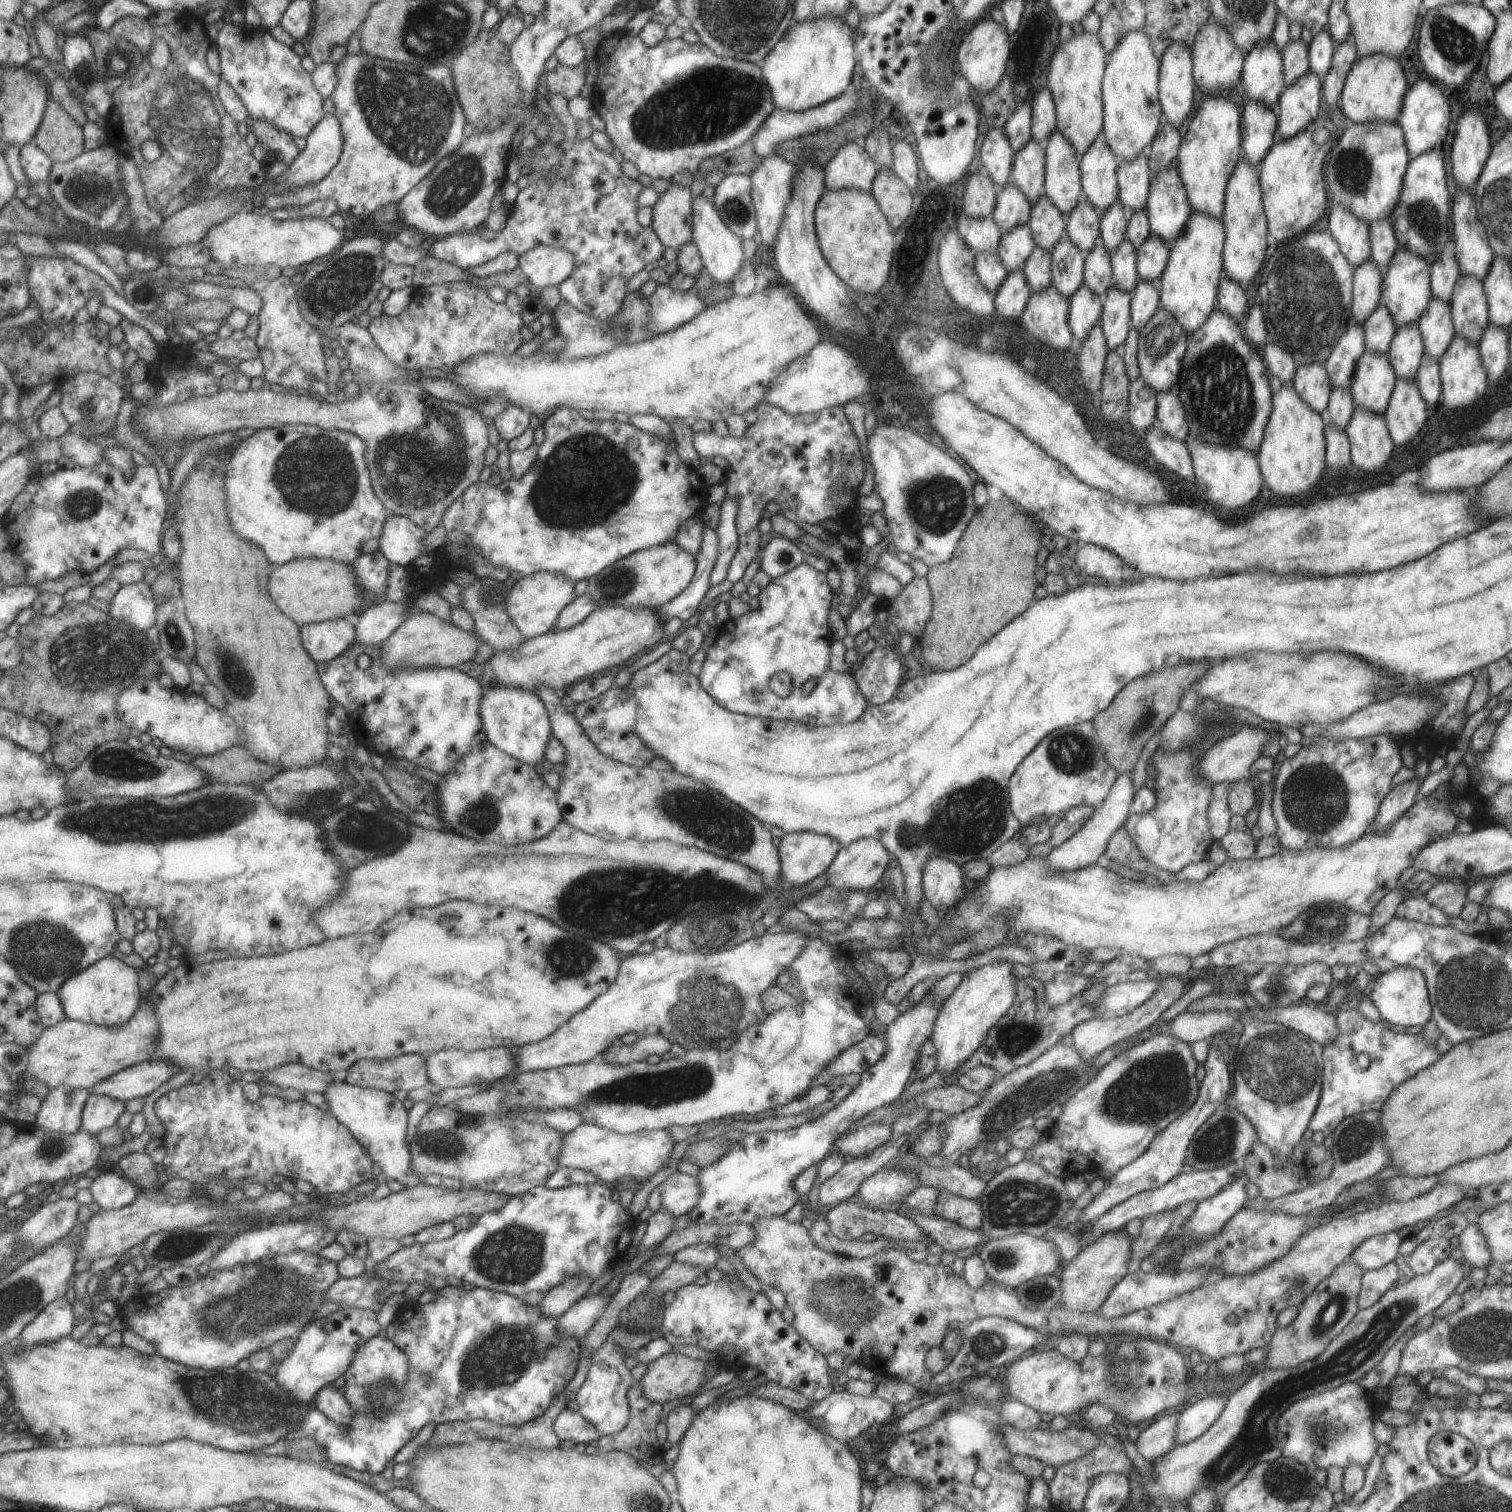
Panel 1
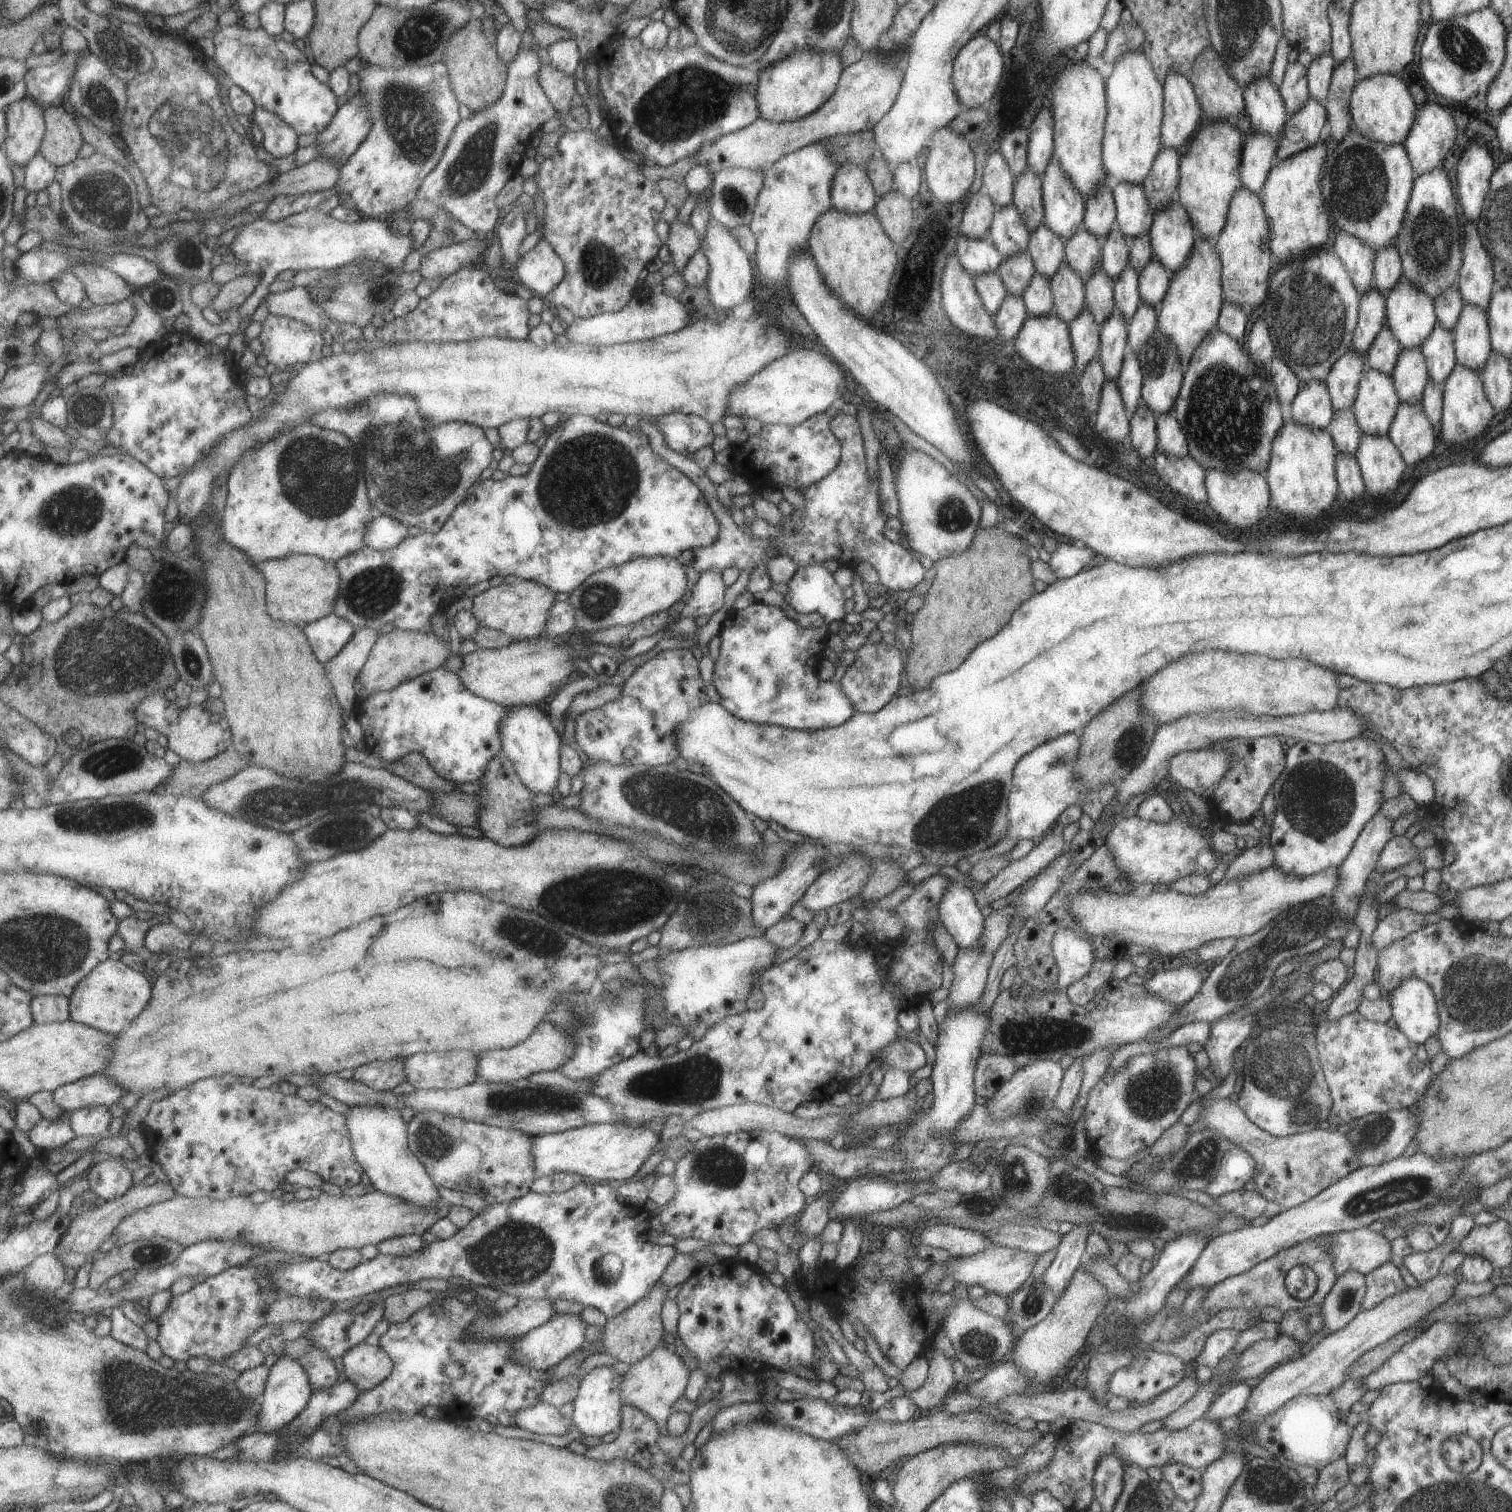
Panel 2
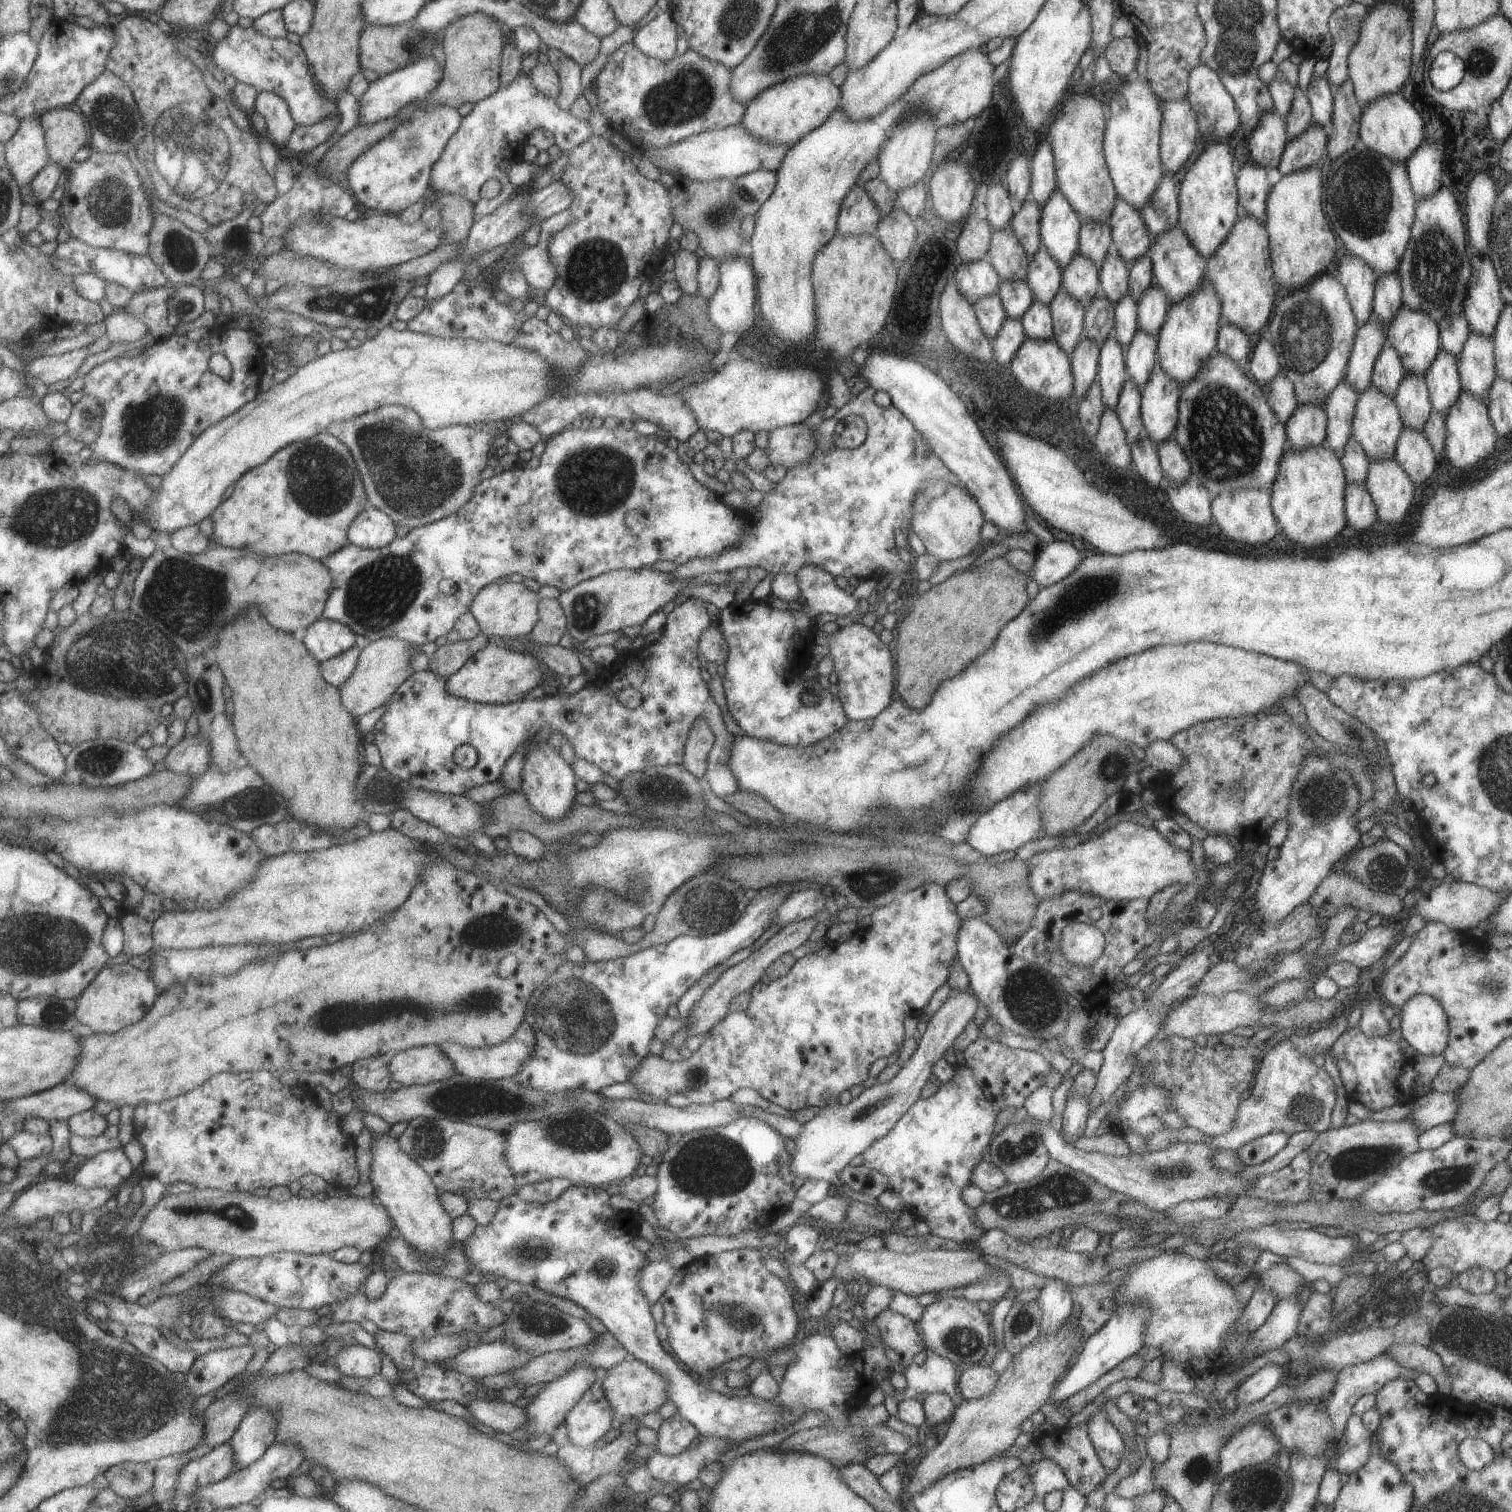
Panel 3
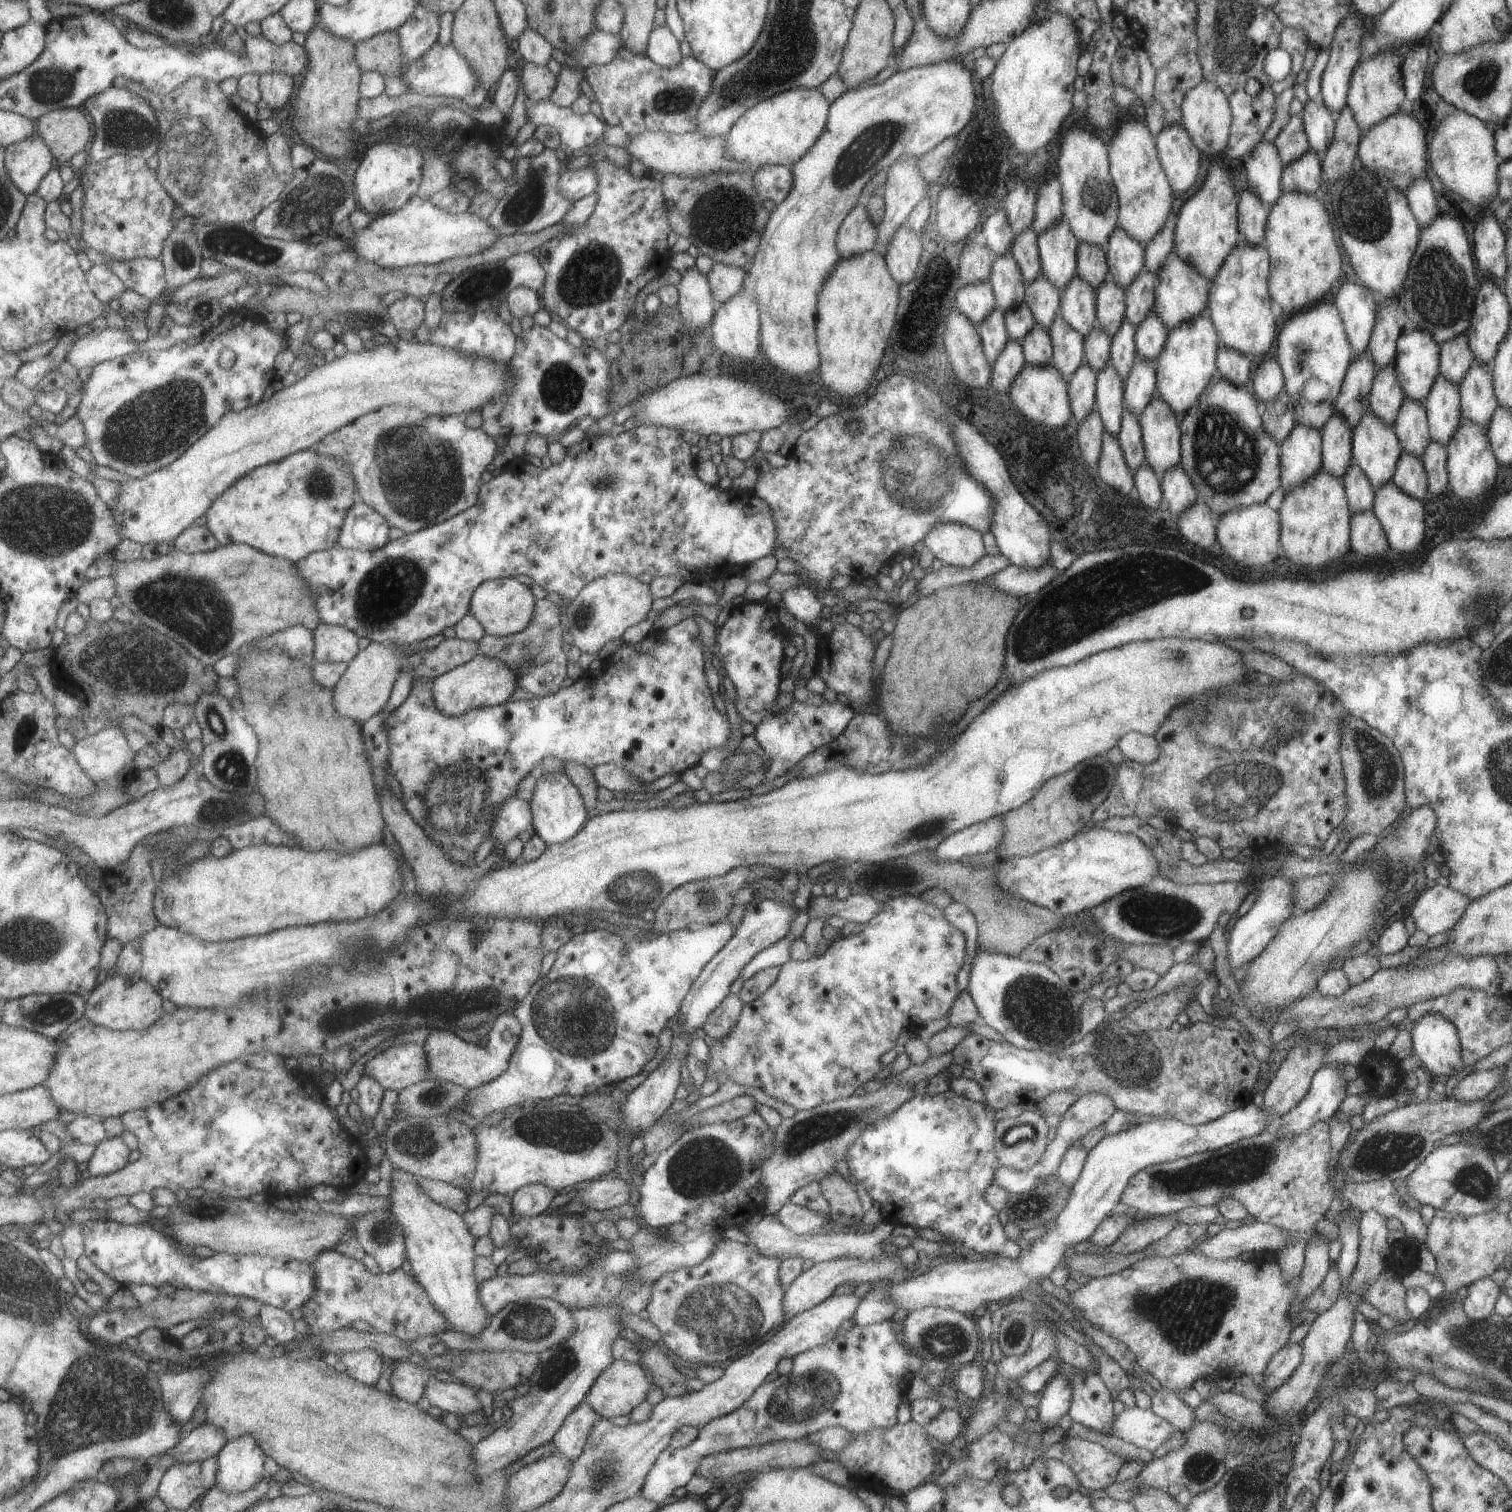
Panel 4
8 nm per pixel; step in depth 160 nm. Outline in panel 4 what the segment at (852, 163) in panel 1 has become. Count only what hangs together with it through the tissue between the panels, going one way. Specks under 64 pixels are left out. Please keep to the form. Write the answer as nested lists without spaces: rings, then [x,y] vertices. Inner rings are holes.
[[[857,202],[838,226],[836,249],[839,256],[847,258],[855,253],[873,250],[877,242],[877,231],[866,207]]]

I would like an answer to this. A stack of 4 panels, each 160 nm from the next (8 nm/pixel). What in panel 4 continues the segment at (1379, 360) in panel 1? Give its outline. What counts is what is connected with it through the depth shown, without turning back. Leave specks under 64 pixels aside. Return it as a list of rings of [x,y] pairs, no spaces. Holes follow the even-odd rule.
[[[1370,408],[1352,426],[1352,462],[1357,464],[1369,479],[1374,490],[1391,481],[1401,448],[1393,425],[1383,422]]]

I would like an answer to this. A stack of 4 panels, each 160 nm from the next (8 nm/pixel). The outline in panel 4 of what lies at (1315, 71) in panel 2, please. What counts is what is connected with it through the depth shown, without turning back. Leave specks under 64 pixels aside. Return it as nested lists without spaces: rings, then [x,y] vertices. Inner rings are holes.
[[[1306,100],[1301,113],[1304,133],[1309,146],[1321,158],[1333,138],[1335,117],[1329,109],[1326,109],[1322,100]]]

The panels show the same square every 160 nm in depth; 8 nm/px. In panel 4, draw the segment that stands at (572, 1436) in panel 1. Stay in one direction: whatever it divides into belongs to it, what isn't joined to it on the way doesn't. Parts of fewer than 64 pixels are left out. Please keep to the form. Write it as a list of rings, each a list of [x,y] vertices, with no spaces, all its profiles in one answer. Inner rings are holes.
[[[433,1377],[428,1381],[425,1396],[431,1402],[434,1411],[453,1412],[461,1417],[483,1412],[483,1404],[477,1398],[475,1388],[463,1383],[442,1382]]]

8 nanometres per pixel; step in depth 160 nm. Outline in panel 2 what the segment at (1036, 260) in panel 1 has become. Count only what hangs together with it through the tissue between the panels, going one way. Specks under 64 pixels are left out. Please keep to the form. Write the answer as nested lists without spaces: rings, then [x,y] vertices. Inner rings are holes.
[[[1035,270],[1020,295],[1029,315],[1050,315],[1053,313],[1050,280],[1042,274],[1035,273]]]

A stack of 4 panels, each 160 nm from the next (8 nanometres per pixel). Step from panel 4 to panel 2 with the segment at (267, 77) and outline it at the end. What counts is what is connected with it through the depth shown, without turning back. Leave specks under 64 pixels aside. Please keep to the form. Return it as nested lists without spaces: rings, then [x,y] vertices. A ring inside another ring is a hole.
[[[256,107],[251,122],[257,124],[264,135],[261,142],[273,157],[291,156],[299,147],[299,133],[277,113]]]

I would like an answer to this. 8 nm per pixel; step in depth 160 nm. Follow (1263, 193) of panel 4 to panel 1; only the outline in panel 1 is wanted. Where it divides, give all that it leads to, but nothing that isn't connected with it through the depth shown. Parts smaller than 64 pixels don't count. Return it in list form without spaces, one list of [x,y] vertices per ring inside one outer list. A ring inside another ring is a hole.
[[[1272,39],[1257,41],[1243,56],[1243,88],[1248,99],[1274,109],[1284,89],[1282,56]]]

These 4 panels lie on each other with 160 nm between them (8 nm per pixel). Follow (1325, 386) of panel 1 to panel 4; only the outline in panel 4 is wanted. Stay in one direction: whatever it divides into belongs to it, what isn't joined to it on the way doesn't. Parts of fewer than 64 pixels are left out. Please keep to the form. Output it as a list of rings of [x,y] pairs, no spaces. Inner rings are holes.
[[[1296,422],[1278,447],[1284,495],[1286,490],[1302,483],[1322,466],[1320,429]]]

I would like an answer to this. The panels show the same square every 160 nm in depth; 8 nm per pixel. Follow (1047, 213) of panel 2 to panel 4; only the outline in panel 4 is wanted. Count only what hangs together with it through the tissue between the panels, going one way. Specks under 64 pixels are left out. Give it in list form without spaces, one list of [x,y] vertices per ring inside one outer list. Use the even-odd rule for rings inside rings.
[[[1063,218],[1036,234],[1041,268],[1059,292],[1076,275],[1078,240]]]

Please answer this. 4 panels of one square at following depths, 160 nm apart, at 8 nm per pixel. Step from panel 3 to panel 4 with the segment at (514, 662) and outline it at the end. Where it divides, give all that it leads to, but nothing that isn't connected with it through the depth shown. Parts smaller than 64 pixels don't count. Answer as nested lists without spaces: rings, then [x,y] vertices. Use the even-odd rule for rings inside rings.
[[[477,655],[472,661],[459,665],[451,672],[434,679],[436,705],[448,715],[461,716],[464,712],[494,707],[506,703],[517,686],[518,678],[499,657]]]

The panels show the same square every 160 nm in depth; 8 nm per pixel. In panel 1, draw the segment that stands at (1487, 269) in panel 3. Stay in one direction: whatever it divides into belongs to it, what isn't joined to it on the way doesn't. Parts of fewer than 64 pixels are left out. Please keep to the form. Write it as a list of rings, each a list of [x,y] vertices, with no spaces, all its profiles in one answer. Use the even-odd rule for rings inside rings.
[[[1457,188],[1455,191],[1450,204],[1450,224],[1454,256],[1460,272],[1472,274],[1482,282],[1494,254],[1486,230],[1477,218],[1472,191],[1469,189]]]

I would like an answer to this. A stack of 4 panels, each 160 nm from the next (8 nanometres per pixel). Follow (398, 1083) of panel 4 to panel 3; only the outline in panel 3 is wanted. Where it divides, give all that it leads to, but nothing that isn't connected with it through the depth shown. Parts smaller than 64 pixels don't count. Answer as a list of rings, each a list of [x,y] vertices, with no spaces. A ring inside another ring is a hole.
[[[428,1045],[399,1052],[389,1064],[391,1080],[403,1086],[432,1084],[458,1076],[453,1060],[441,1047]]]

